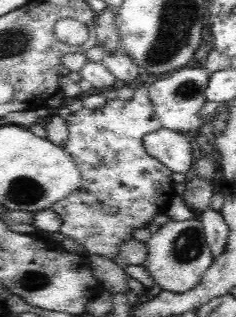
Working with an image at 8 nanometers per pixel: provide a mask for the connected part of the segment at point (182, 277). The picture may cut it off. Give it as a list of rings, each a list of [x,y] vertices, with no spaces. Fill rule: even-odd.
[[[200,219],[170,220],[154,232],[147,241],[147,257],[143,265],[162,290],[185,292],[192,289],[214,261],[204,236]]]

